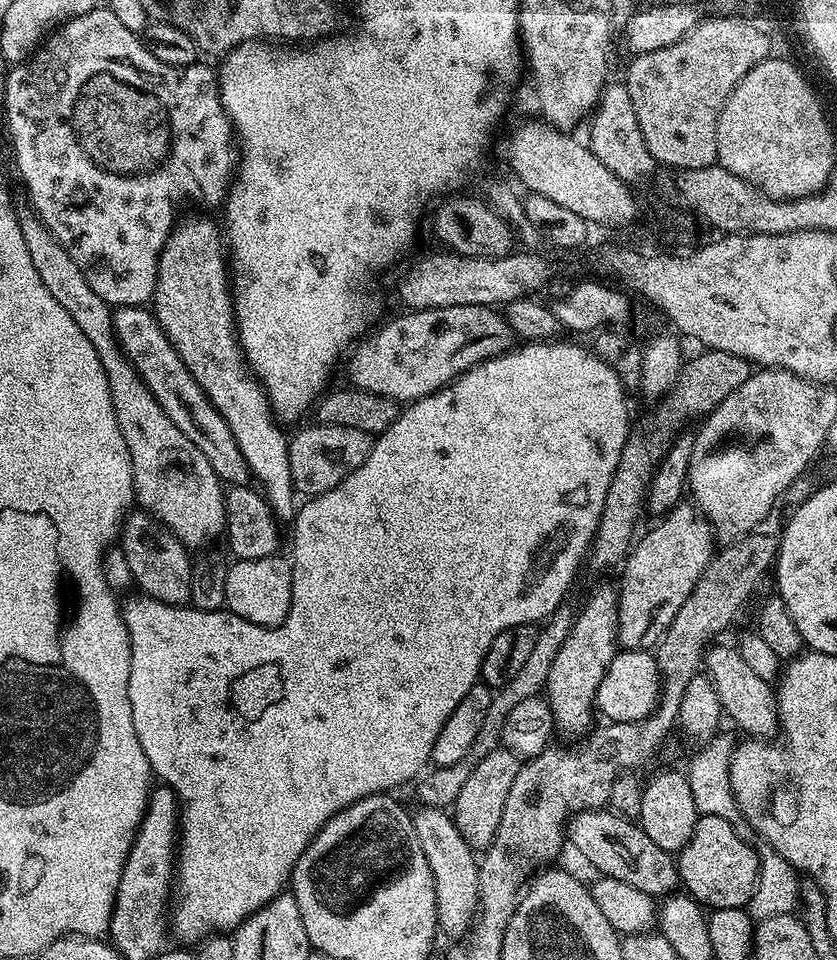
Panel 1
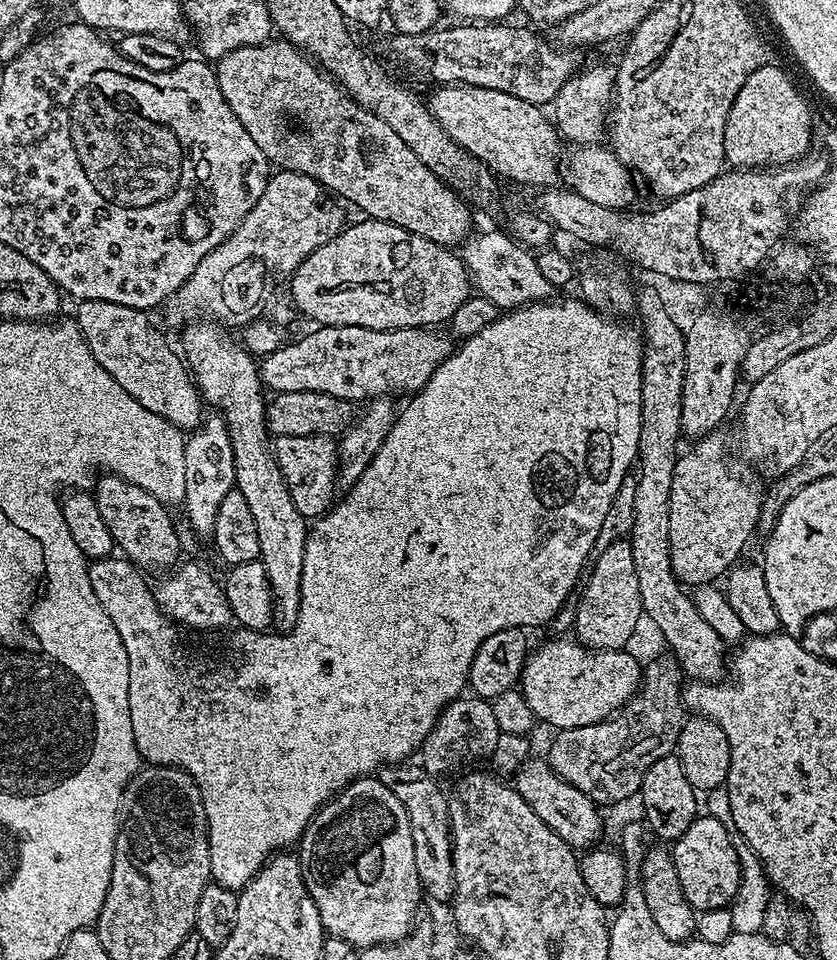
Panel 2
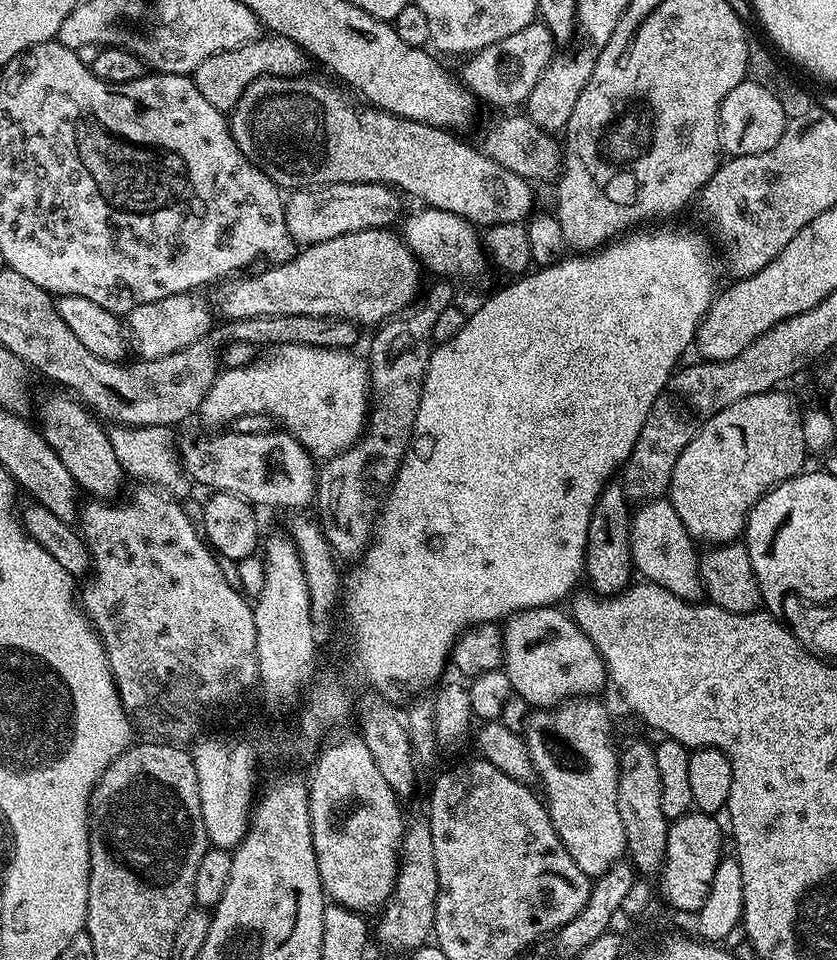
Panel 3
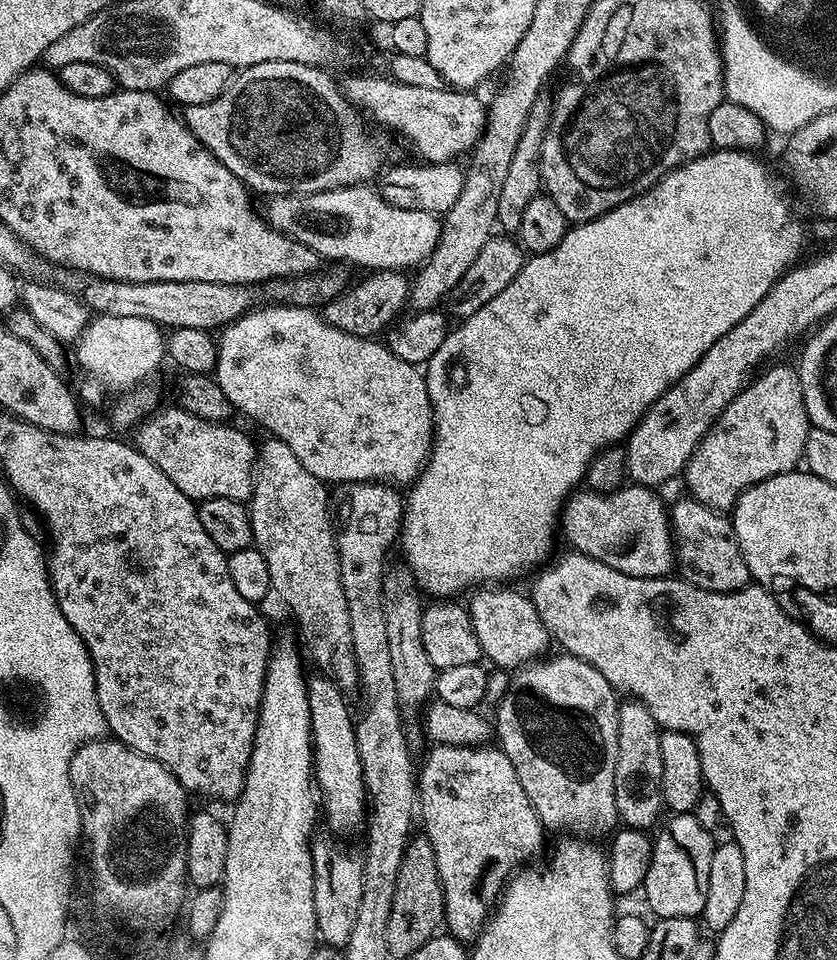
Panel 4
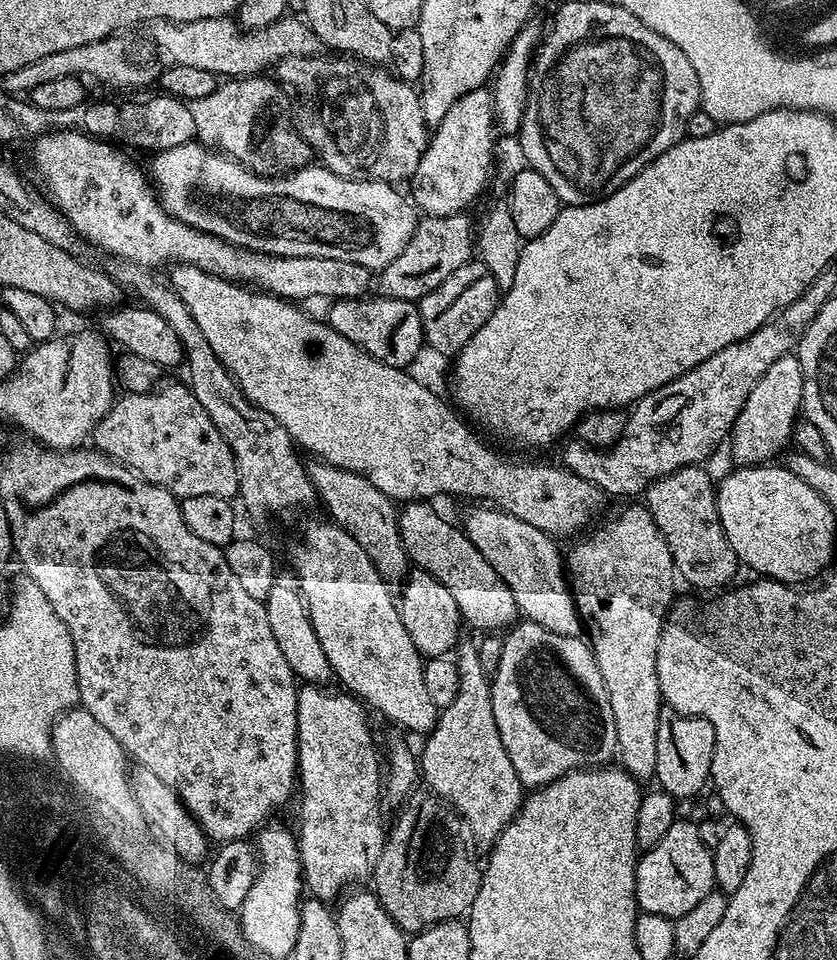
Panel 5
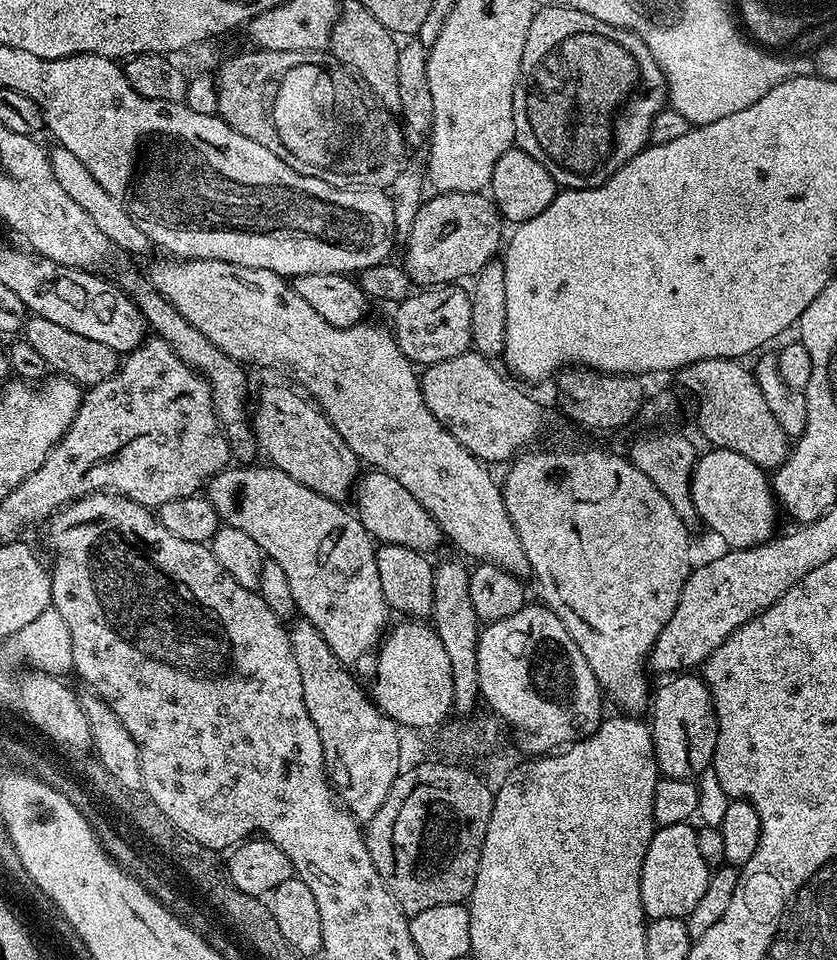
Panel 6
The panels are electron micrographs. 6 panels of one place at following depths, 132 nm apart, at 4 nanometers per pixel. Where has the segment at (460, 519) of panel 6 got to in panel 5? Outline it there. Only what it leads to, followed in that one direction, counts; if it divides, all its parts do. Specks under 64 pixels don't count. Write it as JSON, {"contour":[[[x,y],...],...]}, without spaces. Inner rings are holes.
{"contour":[[[495,506],[473,508],[476,509],[462,521],[464,533],[470,542],[474,542],[478,554],[490,562],[502,582],[510,586],[519,615],[554,634],[580,636],[582,621],[566,575],[565,557],[556,549],[557,541],[530,526],[530,522],[522,522],[522,518],[514,518]]]}

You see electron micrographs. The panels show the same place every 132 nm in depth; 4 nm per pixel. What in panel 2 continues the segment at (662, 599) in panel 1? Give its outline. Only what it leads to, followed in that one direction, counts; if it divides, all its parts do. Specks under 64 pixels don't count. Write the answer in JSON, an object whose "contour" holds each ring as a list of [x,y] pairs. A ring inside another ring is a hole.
{"contour":[[[719,431],[711,432],[695,441],[689,452],[681,451],[674,466],[674,482],[670,482],[670,562],[676,579],[685,586],[719,581],[743,557],[748,539],[756,536],[761,493],[728,469],[728,448],[720,435]]]}

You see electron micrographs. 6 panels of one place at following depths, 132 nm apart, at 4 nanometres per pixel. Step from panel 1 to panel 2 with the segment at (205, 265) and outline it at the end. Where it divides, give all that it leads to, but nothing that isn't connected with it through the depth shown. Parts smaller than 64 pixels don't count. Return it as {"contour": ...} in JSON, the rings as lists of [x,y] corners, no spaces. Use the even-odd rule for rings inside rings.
{"contour":[[[215,322],[189,323],[180,336],[179,347],[183,359],[205,405],[213,404],[215,411],[224,418],[226,440],[230,445],[230,464],[236,467],[234,486],[246,498],[254,517],[254,526],[258,526],[258,550],[260,565],[266,570],[266,578],[270,578],[272,597],[276,603],[275,623],[281,629],[287,630],[298,618],[298,606],[302,594],[302,558],[306,555],[306,538],[310,527],[309,521],[294,506],[294,498],[290,498],[290,490],[286,486],[286,478],[282,478],[282,470],[276,461],[273,441],[268,431],[268,413],[266,411],[266,396],[262,391],[260,375],[261,365],[239,339],[236,340],[225,325]]]}

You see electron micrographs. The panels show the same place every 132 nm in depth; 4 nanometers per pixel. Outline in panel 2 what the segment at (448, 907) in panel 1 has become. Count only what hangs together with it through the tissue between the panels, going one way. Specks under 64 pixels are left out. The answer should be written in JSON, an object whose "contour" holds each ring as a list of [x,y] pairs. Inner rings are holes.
{"contour":[[[419,763],[390,764],[378,772],[378,778],[402,802],[406,818],[410,818],[410,834],[414,838],[414,866],[418,866],[421,889],[432,900],[451,901],[454,890],[452,861],[452,827],[448,821],[448,797],[440,789],[437,777],[431,776]]]}

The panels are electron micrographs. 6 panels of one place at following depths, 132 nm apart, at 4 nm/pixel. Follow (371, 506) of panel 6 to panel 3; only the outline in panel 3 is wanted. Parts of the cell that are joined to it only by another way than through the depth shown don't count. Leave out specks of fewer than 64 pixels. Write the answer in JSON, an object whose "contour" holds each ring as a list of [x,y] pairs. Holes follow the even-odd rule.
{"contour":[[[559,607],[531,608],[517,612],[503,625],[504,662],[502,670],[510,678],[513,693],[533,709],[554,708],[577,698],[592,698],[606,684],[604,660],[594,642]]]}

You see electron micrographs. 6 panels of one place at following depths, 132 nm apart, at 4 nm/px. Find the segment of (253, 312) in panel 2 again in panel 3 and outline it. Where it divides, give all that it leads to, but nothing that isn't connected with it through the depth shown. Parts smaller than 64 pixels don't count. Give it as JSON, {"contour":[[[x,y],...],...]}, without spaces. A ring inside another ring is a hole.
{"contour":[[[334,182],[317,188],[297,188],[287,197],[284,206],[286,226],[300,246],[326,242],[351,232],[388,228],[405,211],[400,199],[401,193],[392,185],[374,182]],[[174,294],[158,302],[146,302],[127,313],[126,336],[130,341],[131,351],[133,348],[140,360],[166,358],[166,354],[174,354],[194,342],[205,339],[214,327],[212,316],[214,317],[214,312],[209,301],[207,304],[200,294]]]}

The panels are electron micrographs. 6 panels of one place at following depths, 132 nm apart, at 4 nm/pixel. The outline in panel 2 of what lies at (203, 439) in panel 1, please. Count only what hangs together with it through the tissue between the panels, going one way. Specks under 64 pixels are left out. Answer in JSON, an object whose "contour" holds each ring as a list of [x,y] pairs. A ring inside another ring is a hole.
{"contour":[[[82,300],[75,305],[74,323],[79,328],[90,354],[98,358],[98,366],[146,410],[166,418],[166,422],[181,430],[195,430],[202,419],[202,397],[192,379],[181,353],[168,345],[168,340],[152,325],[143,308],[118,306],[118,302]]]}

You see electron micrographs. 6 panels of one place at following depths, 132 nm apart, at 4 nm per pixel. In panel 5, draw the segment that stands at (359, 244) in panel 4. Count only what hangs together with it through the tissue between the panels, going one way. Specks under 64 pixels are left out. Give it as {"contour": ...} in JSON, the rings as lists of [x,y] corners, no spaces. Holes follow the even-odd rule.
{"contour":[[[199,142],[183,144],[168,148],[164,152],[156,152],[153,155],[152,172],[150,168],[150,180],[158,193],[158,199],[164,209],[169,212],[174,219],[180,220],[183,224],[188,224],[192,228],[197,228],[200,232],[205,232],[211,236],[216,236],[219,240],[225,240],[228,244],[233,244],[236,248],[249,248],[251,252],[261,252],[271,256],[309,256],[310,258],[342,258],[342,262],[358,262],[358,266],[366,266],[373,270],[379,270],[394,262],[402,250],[406,250],[406,242],[416,229],[418,219],[417,209],[411,199],[399,192],[399,187],[378,182],[377,180],[347,180],[323,166],[309,166],[298,168],[295,172],[289,172],[282,176],[255,176],[247,168],[241,166],[238,161],[232,160],[222,152],[217,152]]]}

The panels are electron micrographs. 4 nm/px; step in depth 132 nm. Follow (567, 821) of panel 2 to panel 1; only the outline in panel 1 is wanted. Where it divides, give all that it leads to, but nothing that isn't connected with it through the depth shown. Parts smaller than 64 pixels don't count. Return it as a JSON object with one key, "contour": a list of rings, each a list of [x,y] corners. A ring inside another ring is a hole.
{"contour":[[[577,812],[568,821],[566,840],[580,851],[581,858],[590,867],[597,868],[600,876],[618,878],[618,882],[626,882],[626,886],[634,886],[634,890],[642,890],[647,896],[663,898],[675,893],[680,884],[680,870],[673,853],[664,852],[635,819],[628,819],[619,812]]]}

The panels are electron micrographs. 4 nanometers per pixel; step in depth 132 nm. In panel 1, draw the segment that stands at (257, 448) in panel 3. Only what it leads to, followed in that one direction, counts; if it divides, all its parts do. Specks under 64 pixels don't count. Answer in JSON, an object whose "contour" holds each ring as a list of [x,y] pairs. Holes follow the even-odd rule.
{"contour":[[[319,422],[313,425],[313,428],[291,433],[288,442],[292,486],[304,498],[326,494],[326,490],[334,490],[334,486],[354,474],[354,470],[366,462],[373,441],[373,437],[362,430],[350,430],[350,426],[330,426]]]}

